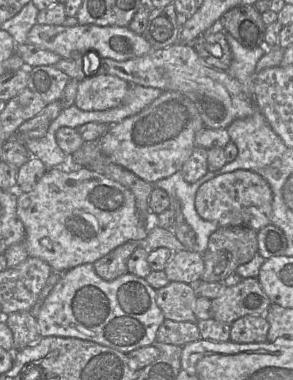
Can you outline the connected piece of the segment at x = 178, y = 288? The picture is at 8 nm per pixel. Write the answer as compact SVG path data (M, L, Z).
M170 281L156 290L156 302L166 319L178 322L197 322L195 302L198 297L195 285Z

